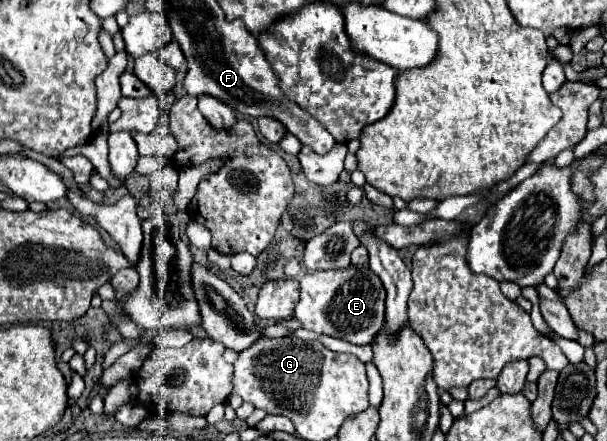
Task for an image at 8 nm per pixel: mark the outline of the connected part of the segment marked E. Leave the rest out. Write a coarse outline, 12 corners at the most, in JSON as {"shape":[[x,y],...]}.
{"shape":[[372,270],[300,278],[294,320],[318,334],[372,344],[384,286]]}

